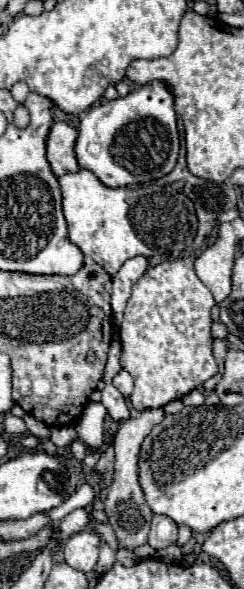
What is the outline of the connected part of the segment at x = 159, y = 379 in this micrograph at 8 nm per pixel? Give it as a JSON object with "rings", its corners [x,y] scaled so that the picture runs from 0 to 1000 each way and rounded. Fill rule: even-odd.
{"rings":[[[672,443],[615,453],[566,474],[492,552],[492,620],[549,640],[549,664],[533,671],[549,694],[672,691],[893,633],[861,569],[869,521],[877,504],[803,470],[787,443]]]}

